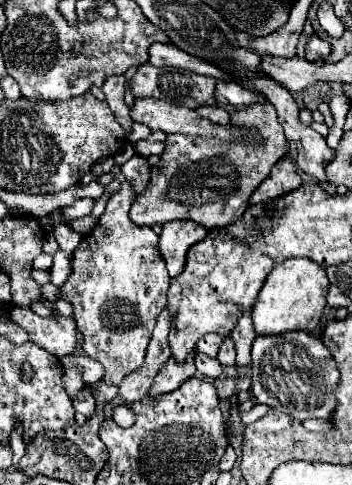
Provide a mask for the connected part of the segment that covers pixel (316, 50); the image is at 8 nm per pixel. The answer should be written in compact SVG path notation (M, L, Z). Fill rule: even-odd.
M315 34L309 38L309 42L305 46L305 54L307 54L305 58L309 62L319 62L323 56L329 56L329 52L331 52L331 46L327 46L327 42L317 38Z

